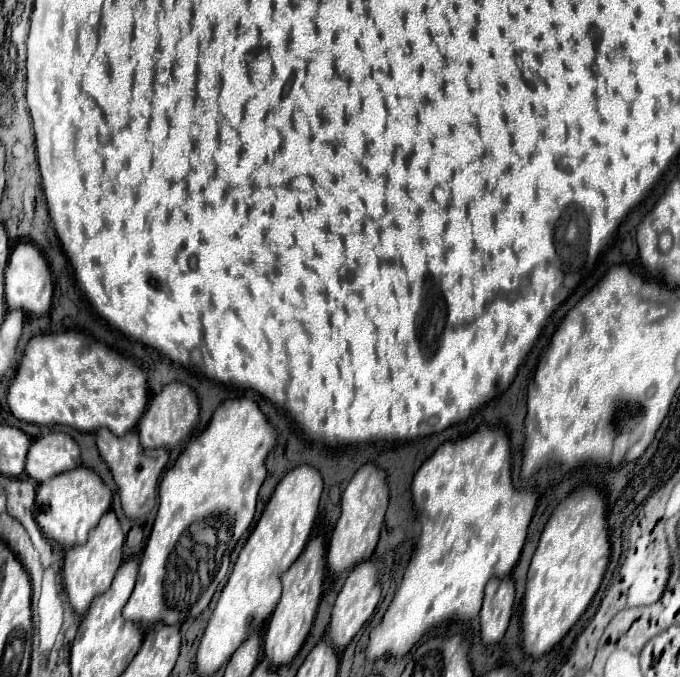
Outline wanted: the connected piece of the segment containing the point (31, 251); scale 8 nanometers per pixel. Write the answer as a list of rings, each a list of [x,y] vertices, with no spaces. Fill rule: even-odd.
[[[19,243],[11,257],[5,271],[5,299],[9,309],[25,311],[27,315],[41,317],[51,307],[51,271],[47,267],[47,261],[37,251],[33,243]]]

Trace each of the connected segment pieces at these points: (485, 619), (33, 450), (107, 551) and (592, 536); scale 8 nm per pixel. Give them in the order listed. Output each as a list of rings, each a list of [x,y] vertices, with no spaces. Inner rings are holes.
[[[511,577],[491,579],[485,587],[481,617],[481,641],[483,645],[493,645],[501,641],[507,631],[511,613],[513,613],[515,585]]]
[[[55,431],[33,441],[29,447],[25,471],[37,483],[45,483],[77,465],[81,465],[79,445],[67,433]]]
[[[109,511],[101,517],[99,525],[91,531],[87,543],[65,551],[65,563],[63,563],[65,593],[77,615],[85,615],[85,611],[89,609],[89,603],[111,587],[113,577],[123,563],[123,543],[125,543],[125,535],[119,527],[119,521],[115,513]]]
[[[591,487],[577,489],[553,511],[531,559],[521,617],[523,651],[527,655],[543,657],[579,621],[601,585],[609,551],[603,495]]]

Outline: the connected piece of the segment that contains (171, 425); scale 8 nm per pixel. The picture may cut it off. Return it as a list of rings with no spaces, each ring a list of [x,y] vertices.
[[[169,383],[159,395],[155,395],[145,411],[145,415],[139,421],[139,441],[145,449],[173,449],[179,445],[195,427],[199,419],[199,401],[191,387],[183,383]]]

